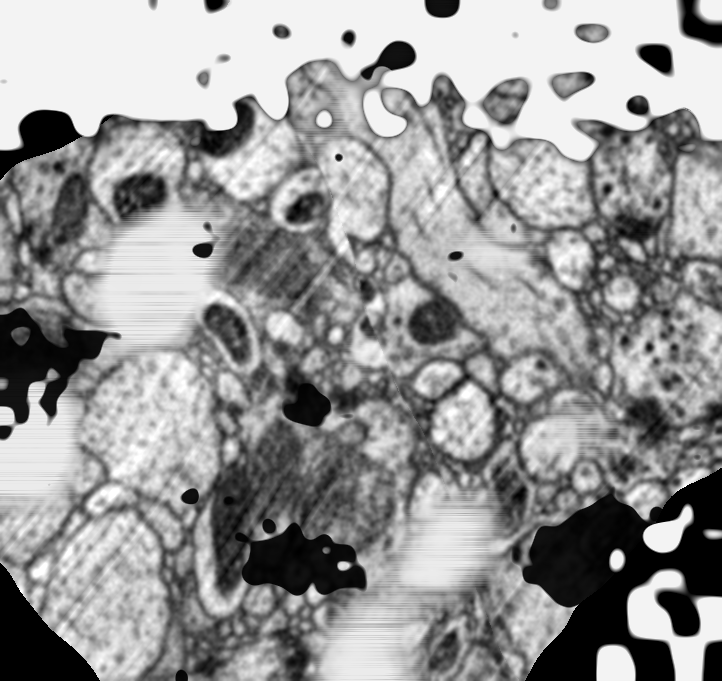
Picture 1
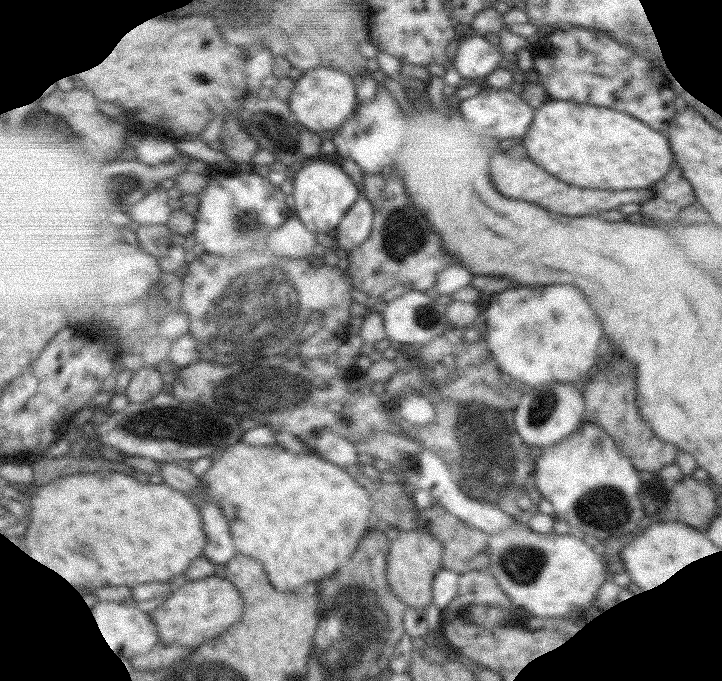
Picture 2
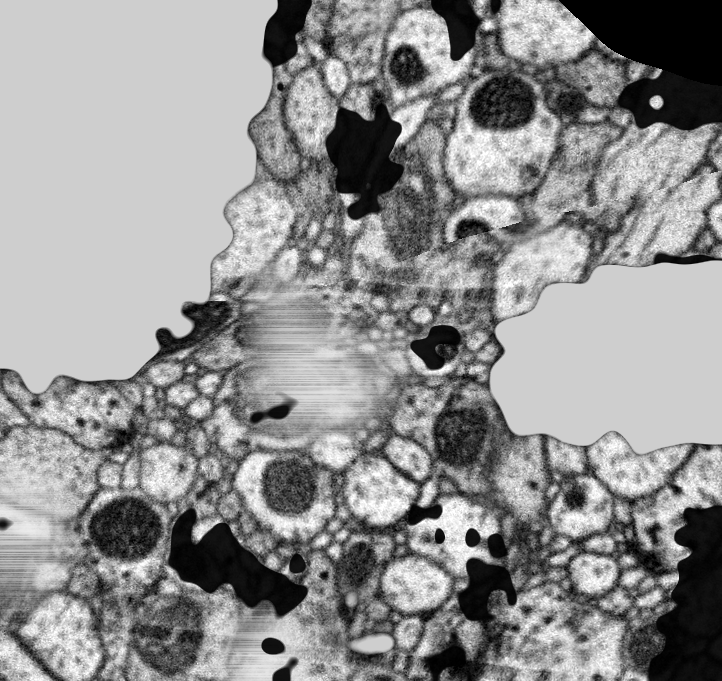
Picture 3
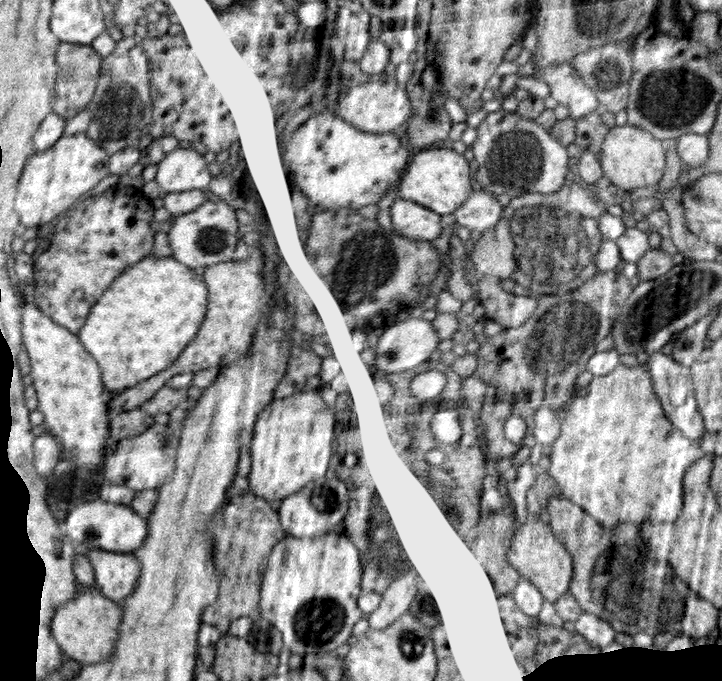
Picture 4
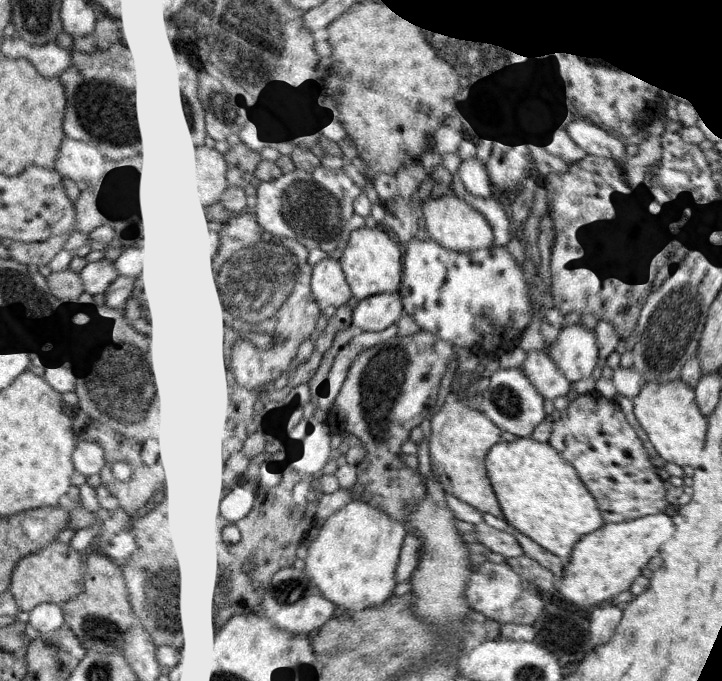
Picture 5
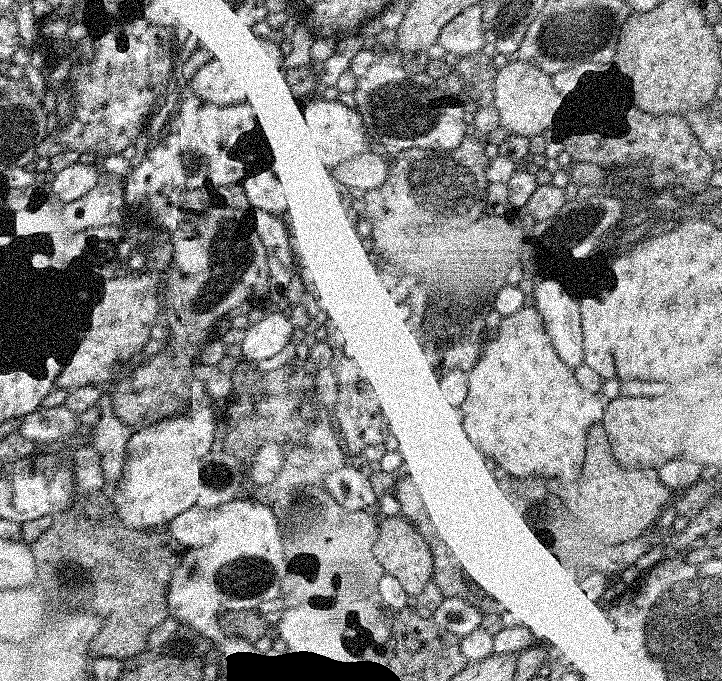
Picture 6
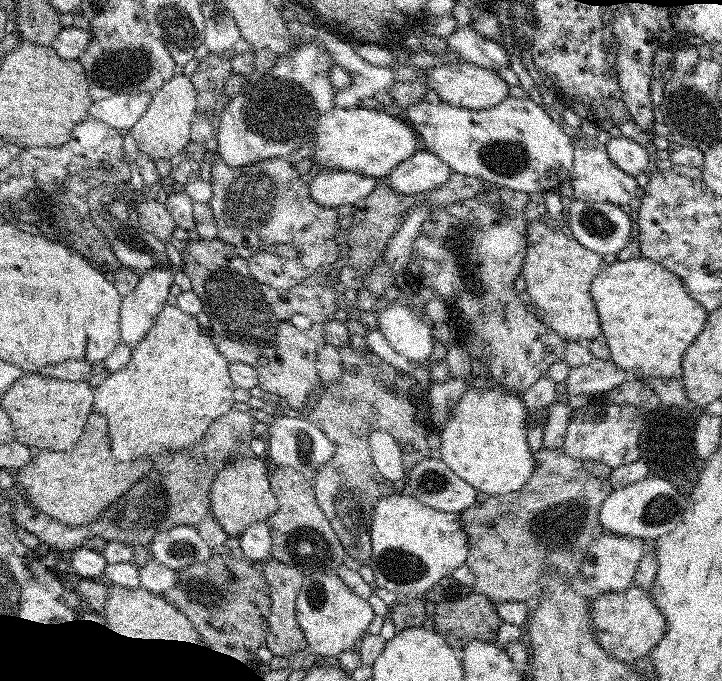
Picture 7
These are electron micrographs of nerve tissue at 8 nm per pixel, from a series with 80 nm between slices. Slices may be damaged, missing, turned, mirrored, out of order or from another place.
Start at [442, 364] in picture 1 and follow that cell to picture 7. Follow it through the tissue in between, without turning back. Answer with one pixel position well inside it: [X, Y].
[422, 172]

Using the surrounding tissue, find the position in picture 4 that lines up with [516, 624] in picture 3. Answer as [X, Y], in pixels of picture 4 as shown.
[275, 90]

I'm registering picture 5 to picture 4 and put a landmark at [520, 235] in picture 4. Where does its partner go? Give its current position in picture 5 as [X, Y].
[286, 282]

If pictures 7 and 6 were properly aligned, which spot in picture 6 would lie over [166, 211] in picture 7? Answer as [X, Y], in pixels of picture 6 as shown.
[532, 195]

